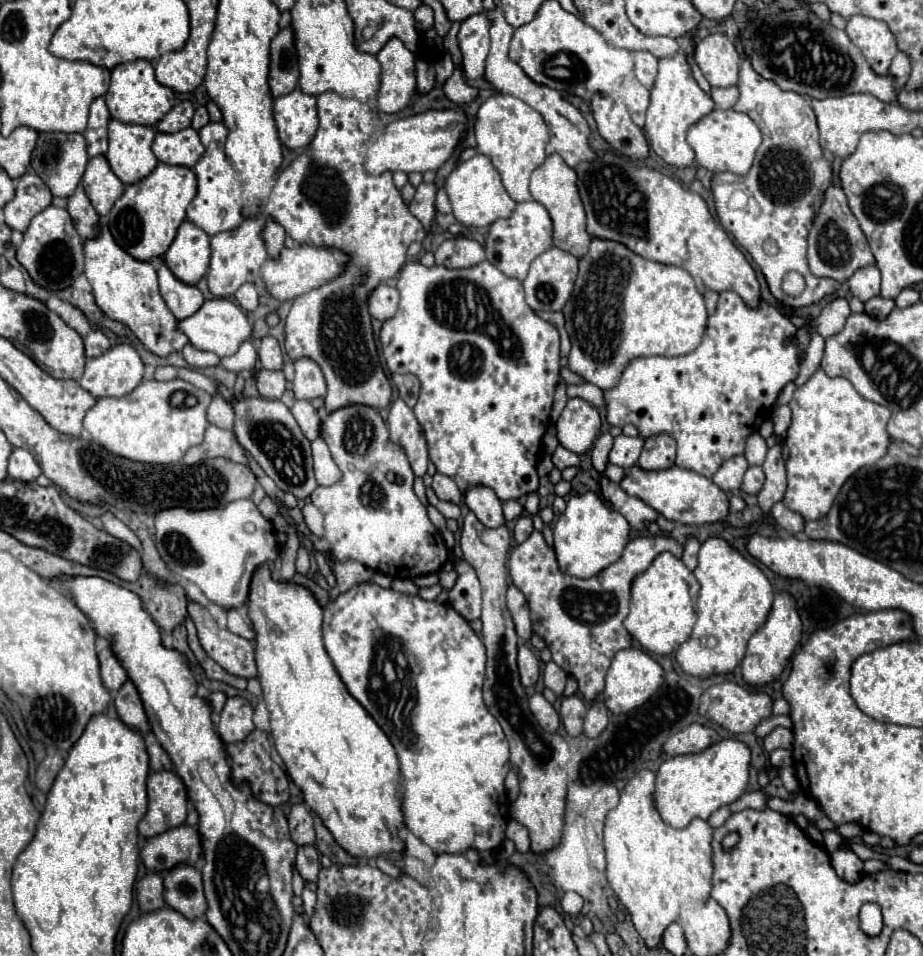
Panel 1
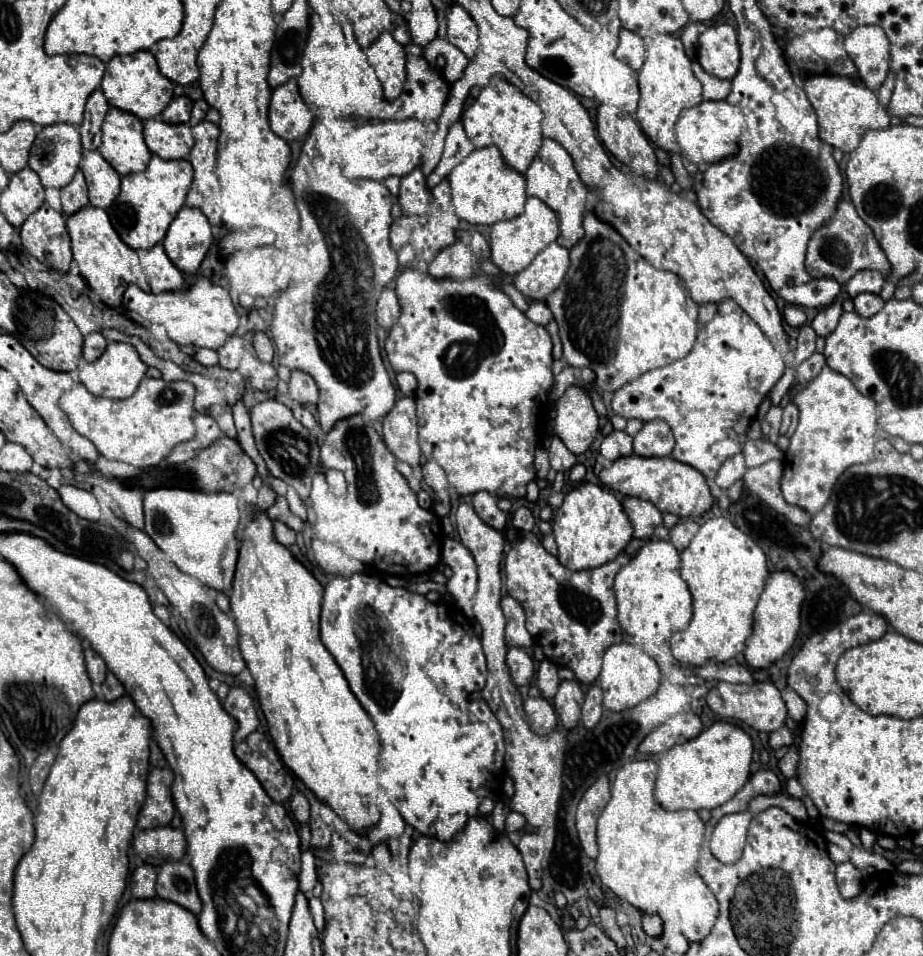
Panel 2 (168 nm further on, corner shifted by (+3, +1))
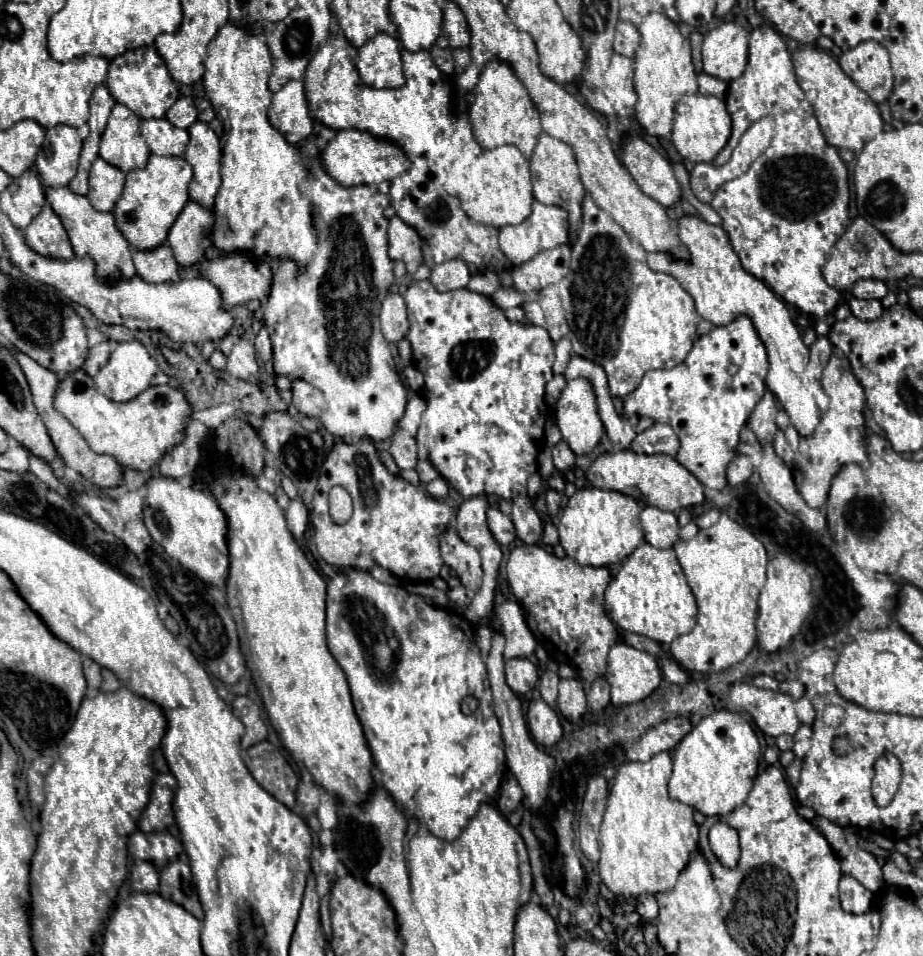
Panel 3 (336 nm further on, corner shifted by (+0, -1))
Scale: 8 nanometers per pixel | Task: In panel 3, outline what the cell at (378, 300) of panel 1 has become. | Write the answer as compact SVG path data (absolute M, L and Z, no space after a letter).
M388 294L382 308L380 308L380 326L382 336L388 342L398 342L408 334L408 318L406 318L406 304L404 298L398 294Z

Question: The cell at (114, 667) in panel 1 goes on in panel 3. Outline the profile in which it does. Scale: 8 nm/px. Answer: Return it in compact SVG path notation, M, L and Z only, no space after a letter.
M82 656L82 668L84 668L84 678L86 678L86 684L88 684L88 690L94 692L100 688L100 682L102 682L102 676L100 676L100 666L96 662L92 662L90 658Z

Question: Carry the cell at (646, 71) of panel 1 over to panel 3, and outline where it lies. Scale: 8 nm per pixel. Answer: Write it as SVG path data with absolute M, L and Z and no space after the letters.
M618 22L614 36L614 52L632 58L634 50L640 44L640 34L632 22Z

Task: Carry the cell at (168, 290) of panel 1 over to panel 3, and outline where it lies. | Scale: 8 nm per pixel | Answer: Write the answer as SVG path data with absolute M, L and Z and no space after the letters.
M158 244L150 250L136 250L132 254L136 274L146 282L178 280L178 264L168 244Z

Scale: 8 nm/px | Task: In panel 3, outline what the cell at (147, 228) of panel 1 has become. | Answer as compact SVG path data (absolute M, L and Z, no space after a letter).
M150 156L148 164L126 174L126 184L112 214L118 230L136 250L150 250L164 242L168 228L176 220L182 206L188 202L188 182L192 168L182 156Z

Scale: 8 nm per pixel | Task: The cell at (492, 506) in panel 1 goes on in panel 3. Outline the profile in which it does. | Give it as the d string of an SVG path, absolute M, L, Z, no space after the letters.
M496 508L488 510L488 530L490 530L492 538L502 546L508 546L516 540L516 532L514 532L514 526L512 526L510 518L504 516Z

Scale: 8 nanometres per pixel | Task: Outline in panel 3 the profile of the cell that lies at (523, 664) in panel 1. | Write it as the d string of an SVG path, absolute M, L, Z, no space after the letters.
M526 658L506 660L504 672L506 672L506 684L508 684L510 690L514 690L516 694L526 694L526 692L528 692L530 688L534 688L536 682L538 682L536 668L534 668L534 664L530 664Z

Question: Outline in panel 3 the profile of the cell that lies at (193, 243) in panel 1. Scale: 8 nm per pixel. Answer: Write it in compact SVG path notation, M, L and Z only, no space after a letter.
M188 200L168 230L166 242L180 266L194 264L210 246L210 230L214 224L212 210Z

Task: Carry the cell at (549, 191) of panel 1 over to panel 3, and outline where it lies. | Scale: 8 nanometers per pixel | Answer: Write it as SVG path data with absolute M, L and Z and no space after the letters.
M542 134L536 142L536 148L530 156L530 172L532 172L532 184L534 184L534 198L542 204L554 204L568 212L568 220L572 226L570 238L576 238L576 230L582 218L582 198L584 198L584 186L580 182L580 170L574 160L572 148L550 134Z

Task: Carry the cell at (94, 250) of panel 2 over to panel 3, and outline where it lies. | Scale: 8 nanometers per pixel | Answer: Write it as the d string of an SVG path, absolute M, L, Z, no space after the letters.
M66 186L48 188L46 190L46 200L52 206L52 210L58 214L58 218L62 220L62 224L64 224L64 228L68 232L68 238L70 238L74 254L78 258L82 258L82 256L94 258L98 274L102 278L116 278L116 276L132 278L136 274L134 264L132 264L132 248L126 242L126 238L122 236L122 232L116 228L112 212L96 212L90 206L86 196L74 194Z

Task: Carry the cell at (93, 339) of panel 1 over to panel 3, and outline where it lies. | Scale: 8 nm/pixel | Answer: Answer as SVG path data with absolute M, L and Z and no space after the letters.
M102 342L102 344L96 344L94 348L88 350L88 358L84 362L84 368L90 376L98 374L98 370L108 362L108 344Z

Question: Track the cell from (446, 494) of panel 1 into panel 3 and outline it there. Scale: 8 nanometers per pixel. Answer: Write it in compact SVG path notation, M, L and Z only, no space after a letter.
M418 460L418 464L416 464L416 472L418 472L422 484L428 484L430 480L434 480L434 478L438 476L436 468L434 468L428 460Z

